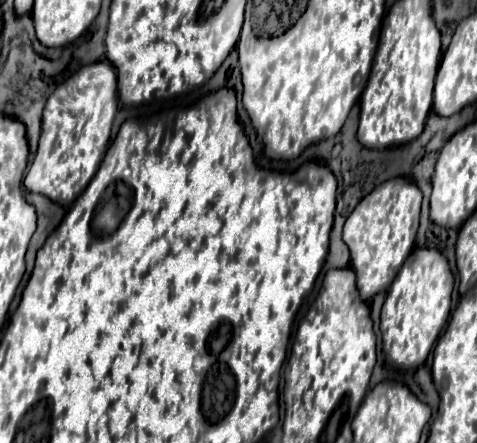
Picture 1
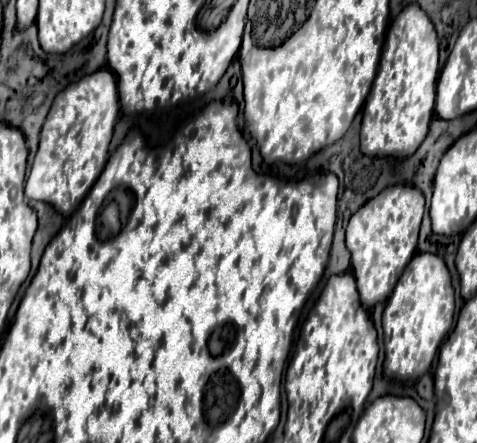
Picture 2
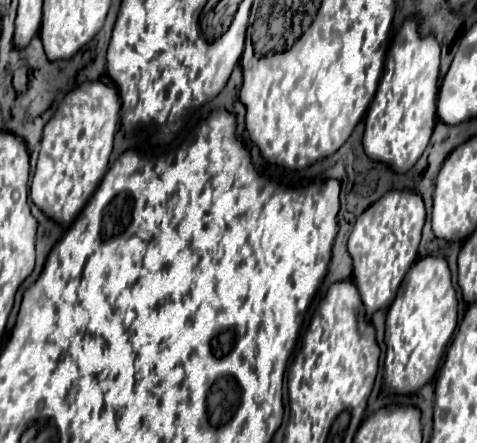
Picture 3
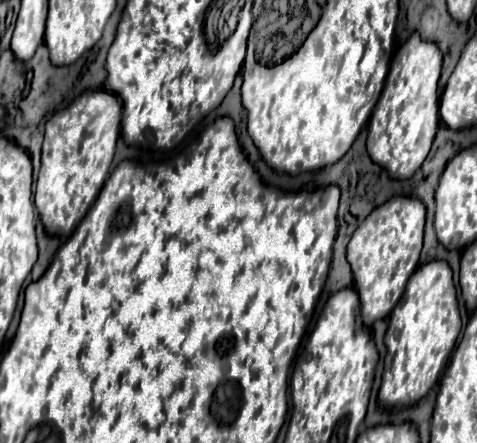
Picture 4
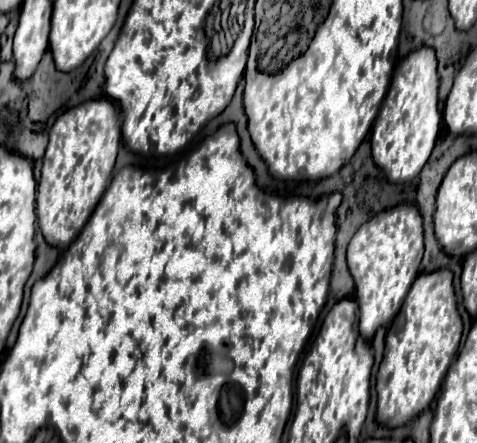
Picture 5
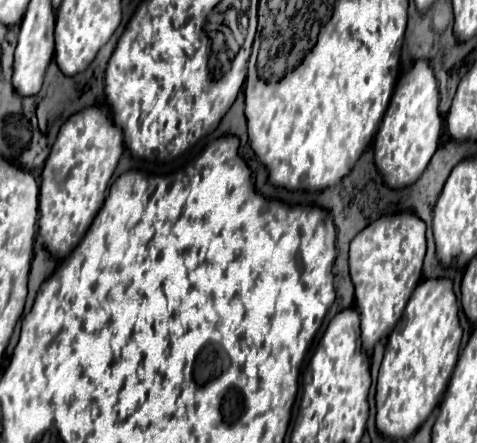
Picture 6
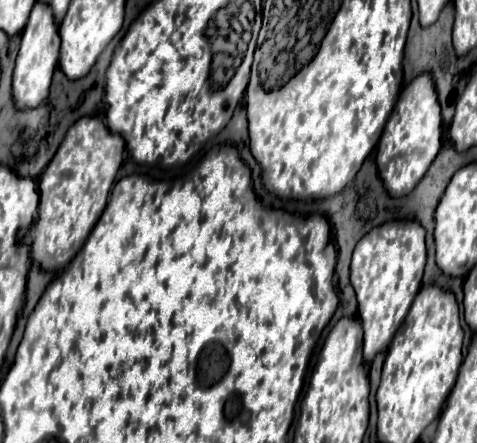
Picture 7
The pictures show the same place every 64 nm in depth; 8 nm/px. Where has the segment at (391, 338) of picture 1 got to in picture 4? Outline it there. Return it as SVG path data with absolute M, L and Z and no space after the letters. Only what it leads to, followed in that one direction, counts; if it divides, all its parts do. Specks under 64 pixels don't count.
M444 260L422 264L410 276L402 298L388 316L386 348L390 368L382 374L380 402L384 406L410 406L416 404L438 382L460 334L460 314L452 270Z

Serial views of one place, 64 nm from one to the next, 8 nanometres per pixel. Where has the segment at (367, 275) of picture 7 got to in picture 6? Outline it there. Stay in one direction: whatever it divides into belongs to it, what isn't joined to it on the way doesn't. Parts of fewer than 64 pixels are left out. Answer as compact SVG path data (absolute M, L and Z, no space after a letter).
M398 212L396 216L380 216L380 220L374 220L372 224L368 224L368 228L364 228L362 232L358 232L356 238L352 240L352 244L350 244L350 276L352 276L354 288L356 288L356 306L358 306L358 312L360 312L360 330L362 330L362 346L364 346L364 350L372 350L374 344L382 336L388 336L392 332L394 324L402 316L402 310L404 310L404 306L406 306L412 290L420 282L420 278L422 278L422 262L424 262L424 254L426 254L426 238L424 238L424 232L426 232L426 224L416 214L412 214L412 212Z

